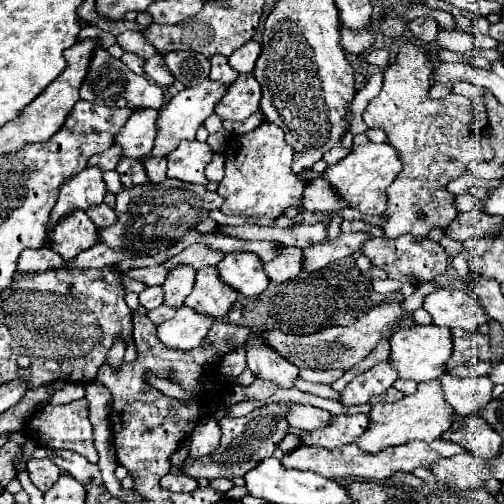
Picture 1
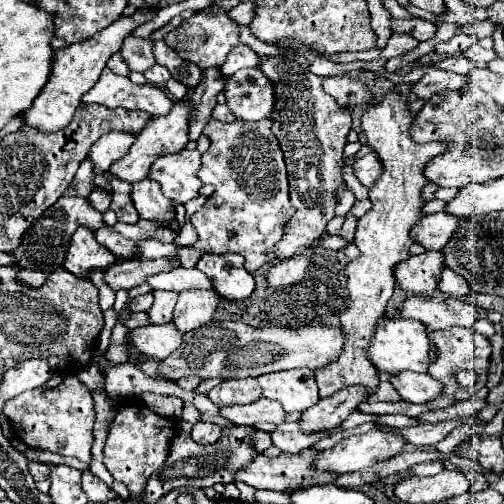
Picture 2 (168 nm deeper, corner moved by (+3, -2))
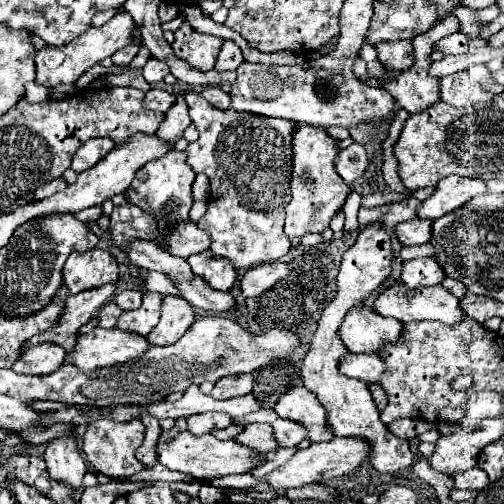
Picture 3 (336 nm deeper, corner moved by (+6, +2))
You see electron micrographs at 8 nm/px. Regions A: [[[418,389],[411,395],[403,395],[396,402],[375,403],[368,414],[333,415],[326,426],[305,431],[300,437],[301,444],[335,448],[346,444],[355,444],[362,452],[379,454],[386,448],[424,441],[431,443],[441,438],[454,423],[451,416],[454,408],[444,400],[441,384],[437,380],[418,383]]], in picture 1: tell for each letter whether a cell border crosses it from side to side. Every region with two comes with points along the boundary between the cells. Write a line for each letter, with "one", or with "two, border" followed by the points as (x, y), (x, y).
A: two, border (368, 414), (366, 428), (354, 440), (355, 443)

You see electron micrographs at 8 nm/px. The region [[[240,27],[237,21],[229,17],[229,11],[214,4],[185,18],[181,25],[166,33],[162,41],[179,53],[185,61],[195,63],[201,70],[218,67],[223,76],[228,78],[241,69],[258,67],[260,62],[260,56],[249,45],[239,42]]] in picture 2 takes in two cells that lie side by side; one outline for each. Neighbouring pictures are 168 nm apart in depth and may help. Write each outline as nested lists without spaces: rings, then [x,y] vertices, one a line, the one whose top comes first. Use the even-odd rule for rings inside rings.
[[[211,5],[206,9],[194,12],[194,14],[185,18],[181,25],[175,27],[163,36],[163,42],[179,53],[185,61],[191,61],[198,65],[201,70],[208,67],[220,68],[231,52],[232,49],[239,45],[239,28],[241,25],[229,17],[229,11],[219,7],[219,5]]]
[[[240,42],[237,47],[229,52],[225,63],[220,67],[220,71],[222,71],[225,78],[228,78],[241,69],[258,67],[259,62],[260,56],[249,45],[243,45]]]

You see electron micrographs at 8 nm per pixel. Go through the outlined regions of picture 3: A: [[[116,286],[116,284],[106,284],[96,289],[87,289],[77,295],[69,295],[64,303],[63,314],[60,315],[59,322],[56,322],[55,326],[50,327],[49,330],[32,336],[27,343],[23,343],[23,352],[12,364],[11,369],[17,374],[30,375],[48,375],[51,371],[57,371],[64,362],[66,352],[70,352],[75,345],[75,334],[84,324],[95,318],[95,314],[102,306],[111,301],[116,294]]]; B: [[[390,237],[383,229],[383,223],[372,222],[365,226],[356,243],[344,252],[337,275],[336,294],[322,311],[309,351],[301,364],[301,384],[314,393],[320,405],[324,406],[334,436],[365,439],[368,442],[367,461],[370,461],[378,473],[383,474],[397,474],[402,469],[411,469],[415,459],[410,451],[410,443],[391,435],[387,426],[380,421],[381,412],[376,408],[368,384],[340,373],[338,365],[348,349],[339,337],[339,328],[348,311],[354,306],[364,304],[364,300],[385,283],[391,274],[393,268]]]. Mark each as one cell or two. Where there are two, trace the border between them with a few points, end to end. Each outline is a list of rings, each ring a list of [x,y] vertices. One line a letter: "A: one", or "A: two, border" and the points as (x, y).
A: two, border (23, 350), (39, 342), (55, 341), (67, 351)
B: one

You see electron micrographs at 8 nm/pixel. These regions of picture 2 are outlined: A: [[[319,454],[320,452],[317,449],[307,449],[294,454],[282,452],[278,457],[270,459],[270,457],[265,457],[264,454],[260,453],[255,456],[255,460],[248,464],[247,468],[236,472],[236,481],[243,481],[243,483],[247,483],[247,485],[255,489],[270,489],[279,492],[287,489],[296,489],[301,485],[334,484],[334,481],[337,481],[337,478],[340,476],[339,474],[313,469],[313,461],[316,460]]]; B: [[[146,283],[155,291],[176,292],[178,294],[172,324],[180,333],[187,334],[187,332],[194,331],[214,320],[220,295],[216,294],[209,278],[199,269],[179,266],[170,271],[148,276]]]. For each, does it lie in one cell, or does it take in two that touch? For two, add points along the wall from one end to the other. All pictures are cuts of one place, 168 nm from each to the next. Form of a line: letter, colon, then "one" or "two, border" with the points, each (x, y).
A: one
B: two, border (211, 288), (193, 287), (182, 290), (178, 294)

